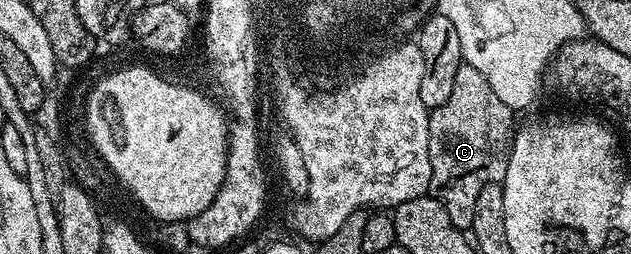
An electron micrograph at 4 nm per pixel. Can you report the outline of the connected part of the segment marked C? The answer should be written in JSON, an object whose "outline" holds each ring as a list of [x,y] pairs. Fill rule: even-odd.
{"outline":[[[468,63],[456,70],[452,94],[444,106],[430,112],[428,150],[432,162],[430,192],[448,210],[455,228],[469,230],[474,217],[476,198],[489,184],[501,184],[508,170],[510,146],[514,143],[515,109],[504,106],[488,86],[484,74]]]}

